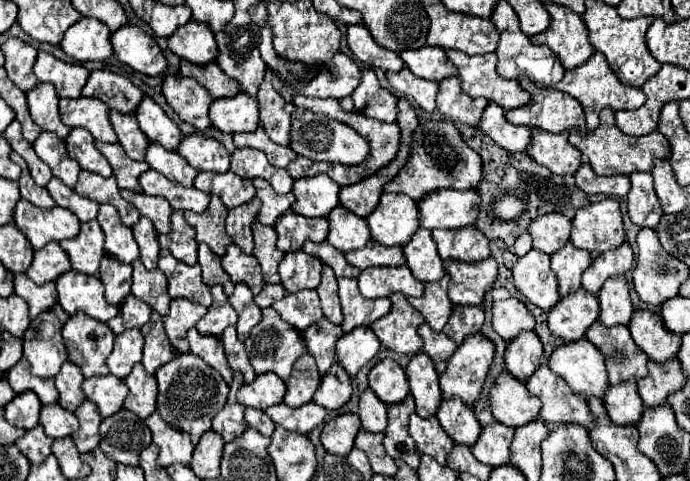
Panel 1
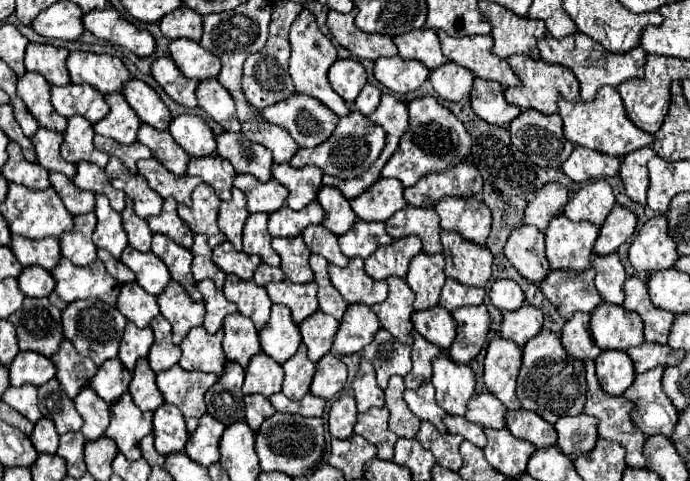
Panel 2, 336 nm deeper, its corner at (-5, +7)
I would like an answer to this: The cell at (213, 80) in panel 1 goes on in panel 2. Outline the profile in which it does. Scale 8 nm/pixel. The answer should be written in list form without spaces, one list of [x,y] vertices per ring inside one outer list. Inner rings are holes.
[[[178,38],[178,40],[172,40],[168,50],[172,60],[176,62],[176,66],[182,70],[186,78],[198,80],[198,82],[218,78],[220,58],[216,58],[214,54],[208,54],[208,50],[200,48],[196,42]]]

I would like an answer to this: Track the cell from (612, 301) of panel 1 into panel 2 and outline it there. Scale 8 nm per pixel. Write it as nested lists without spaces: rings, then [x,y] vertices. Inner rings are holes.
[[[592,254],[592,266],[596,270],[594,284],[596,284],[602,300],[620,306],[624,302],[626,270],[624,270],[624,264],[620,262],[618,254],[608,254],[608,256]]]

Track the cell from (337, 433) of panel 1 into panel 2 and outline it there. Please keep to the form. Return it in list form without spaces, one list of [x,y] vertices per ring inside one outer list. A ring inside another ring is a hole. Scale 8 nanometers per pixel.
[[[340,396],[332,408],[328,418],[328,430],[334,438],[348,440],[354,432],[358,412],[356,412],[356,400],[352,396]]]

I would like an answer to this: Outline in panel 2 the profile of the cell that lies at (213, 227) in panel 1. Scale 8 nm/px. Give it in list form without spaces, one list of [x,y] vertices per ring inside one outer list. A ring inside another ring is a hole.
[[[204,182],[192,192],[192,206],[178,204],[178,216],[188,224],[188,228],[194,234],[206,234],[210,248],[226,240],[216,222],[218,206],[220,206],[220,198],[212,190],[212,186]]]

